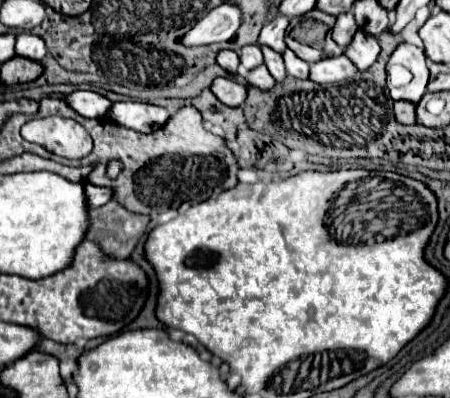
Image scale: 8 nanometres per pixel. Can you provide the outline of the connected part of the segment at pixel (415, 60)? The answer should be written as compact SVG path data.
M399 43L387 61L387 87L391 99L419 103L429 81L427 57L421 47Z

